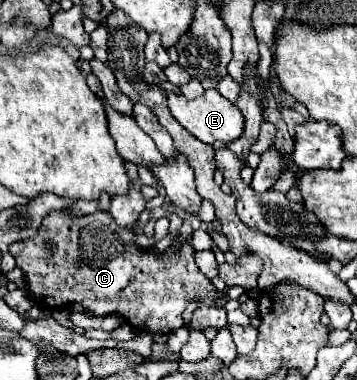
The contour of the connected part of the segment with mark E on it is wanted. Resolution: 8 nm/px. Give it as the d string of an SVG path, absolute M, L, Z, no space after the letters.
M209 89L205 91L201 97L189 101L189 99L179 99L179 95L175 93L167 93L169 99L169 111L171 115L179 121L181 127L185 127L193 137L197 137L203 143L213 143L213 141L235 141L237 137L241 137L243 129L245 129L245 119L243 113L237 109L235 103L225 101L225 97L221 97L221 93L217 93L217 89Z

